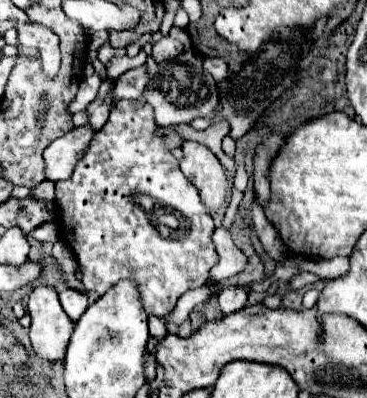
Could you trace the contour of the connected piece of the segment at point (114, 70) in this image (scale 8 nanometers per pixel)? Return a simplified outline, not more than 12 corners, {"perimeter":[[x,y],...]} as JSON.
{"perimeter":[[141,50],[135,58],[115,56],[105,68],[109,78],[119,78],[127,70],[141,66],[147,54]]}

